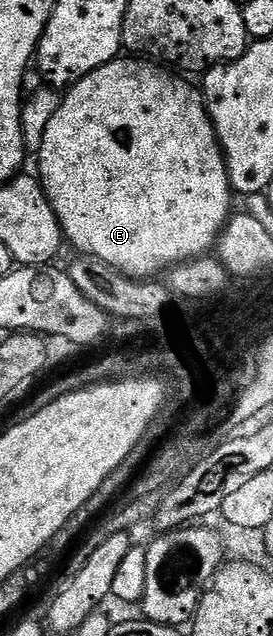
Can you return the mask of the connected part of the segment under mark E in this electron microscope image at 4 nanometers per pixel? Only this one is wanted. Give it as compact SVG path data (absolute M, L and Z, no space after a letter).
M119 56L115 58L114 61L104 64L100 68L96 68L91 74L86 74L79 82L74 83L73 86L65 91L64 97L59 101L58 107L56 108L56 116L52 116L52 120L48 120L48 129L44 131L44 140L40 144L40 148L36 151L36 158L38 158L38 170L36 169L36 174L41 181L43 192L48 196L48 204L52 204L52 212L56 212L65 241L69 243L69 245L71 242L71 244L78 249L77 253L79 255L87 258L99 258L104 264L108 264L114 270L119 270L122 274L126 275L126 277L137 278L139 280L153 279L155 276L161 275L163 272L169 270L176 262L185 262L188 258L197 258L205 255L207 251L209 251L206 249L208 249L209 246L211 249L211 247L215 245L221 230L226 226L232 214L232 209L230 210L232 191L230 189L230 181L228 180L228 172L226 171L226 158L222 155L222 145L218 143L214 125L206 111L206 103L202 100L199 87L195 85L195 83L193 86L192 83L185 82L182 78L177 78L177 76L182 77L177 73L174 73L174 75L169 74L169 72L174 73L167 69L165 65L155 64L153 61L143 60L138 56Z

